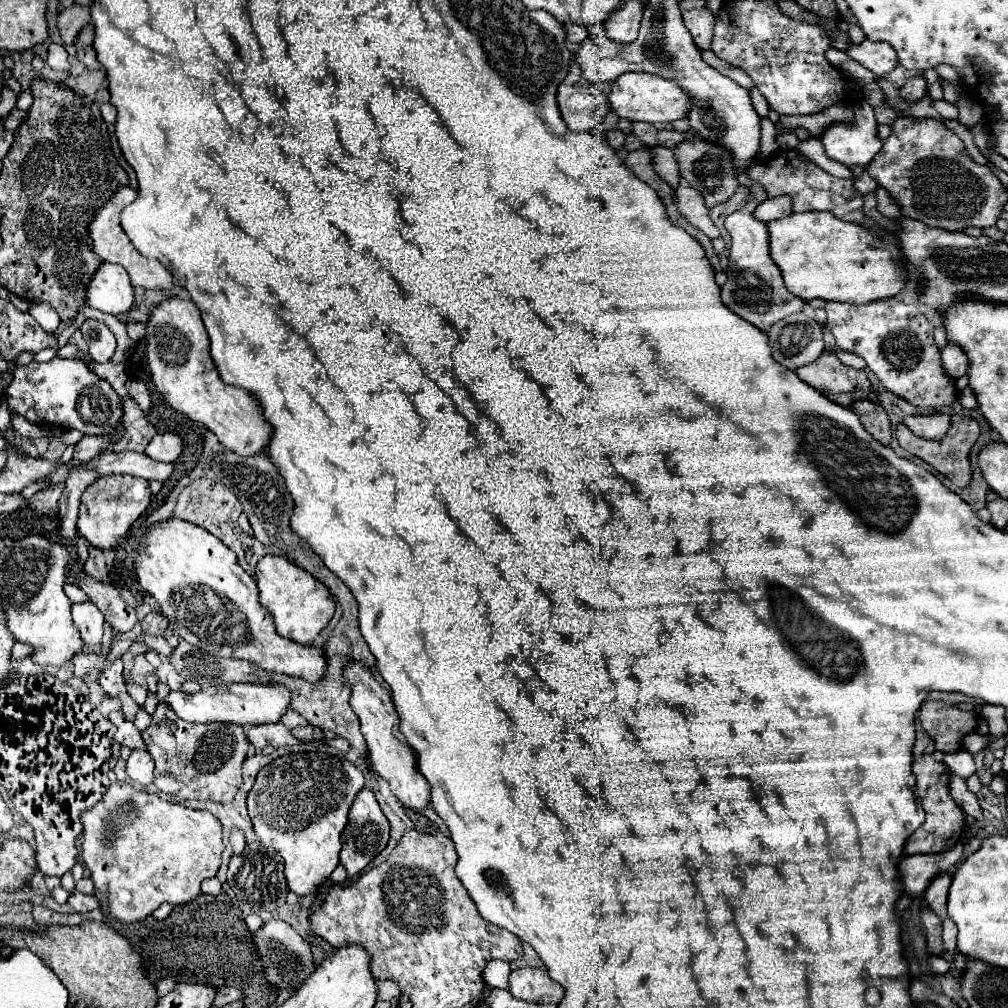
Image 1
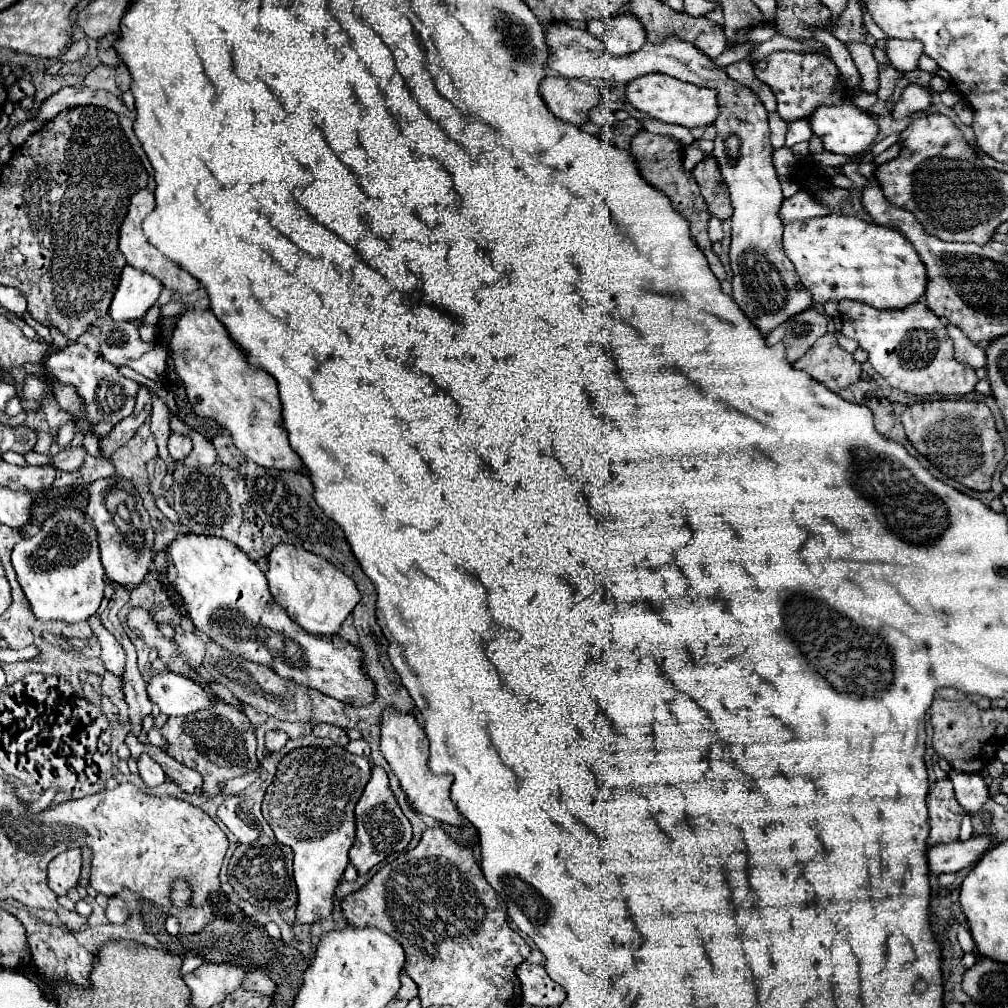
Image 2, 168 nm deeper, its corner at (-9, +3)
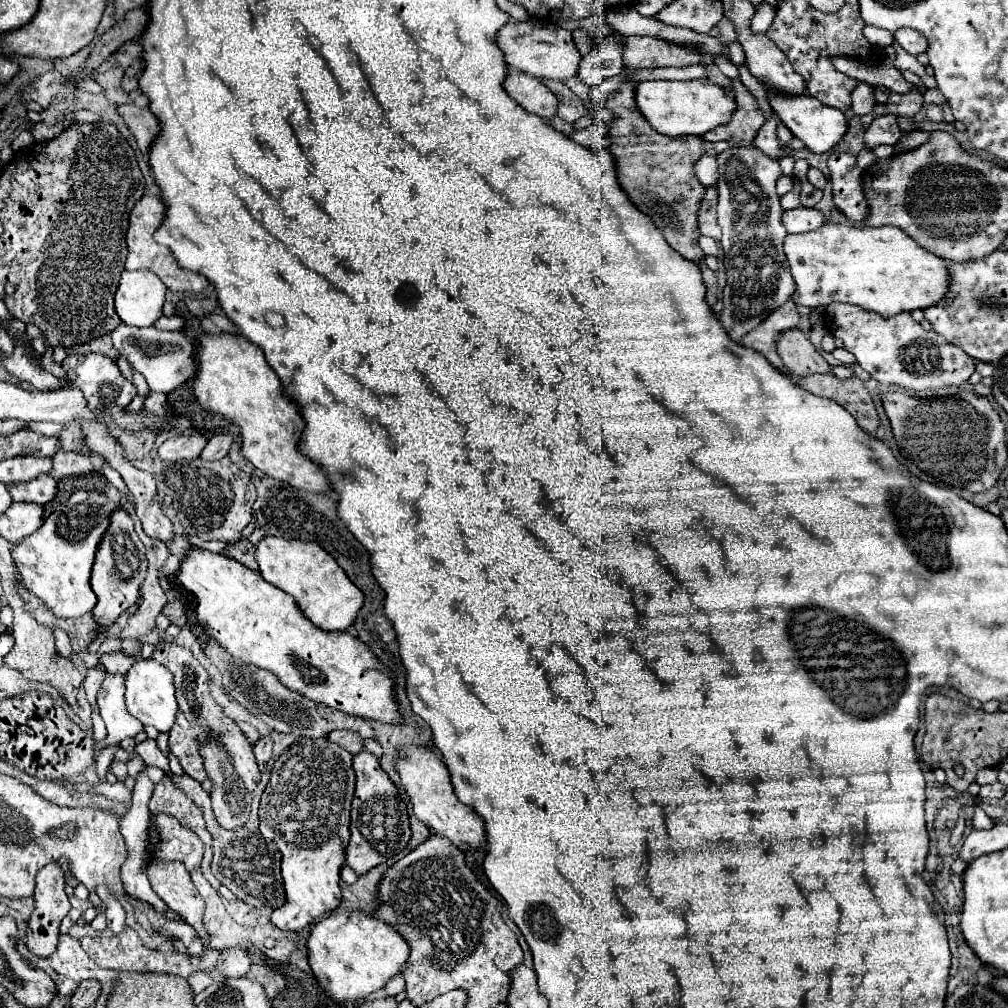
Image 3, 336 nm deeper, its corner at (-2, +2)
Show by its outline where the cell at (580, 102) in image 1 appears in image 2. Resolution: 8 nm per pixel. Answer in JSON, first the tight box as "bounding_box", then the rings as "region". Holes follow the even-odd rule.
{"bounding_box":[539,76,601,126],"region":[[[547,76],[539,82],[539,96],[547,108],[565,122],[581,126],[587,122],[589,108],[601,104],[601,94],[591,84],[559,76]]]}

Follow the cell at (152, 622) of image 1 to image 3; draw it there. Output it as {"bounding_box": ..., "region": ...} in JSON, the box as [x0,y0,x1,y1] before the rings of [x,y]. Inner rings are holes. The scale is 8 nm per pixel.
{"bounding_box":[162,601,186,627],"region":[[[170,601],[170,603],[166,603],[164,605],[164,609],[162,609],[162,613],[170,619],[170,623],[172,625],[176,625],[176,627],[182,627],[184,623],[186,623],[186,615],[184,615],[184,605],[182,605],[182,601]]]}

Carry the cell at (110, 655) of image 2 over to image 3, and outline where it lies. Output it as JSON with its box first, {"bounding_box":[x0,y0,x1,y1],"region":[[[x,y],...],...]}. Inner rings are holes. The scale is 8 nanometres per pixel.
{"bounding_box":[96,673,144,751],"region":[[[106,673],[106,679],[102,681],[98,689],[96,701],[108,731],[106,741],[96,745],[96,751],[108,743],[120,743],[126,737],[136,737],[144,729],[144,725],[132,715],[128,715],[128,709],[124,707],[124,675],[122,673]]]}

